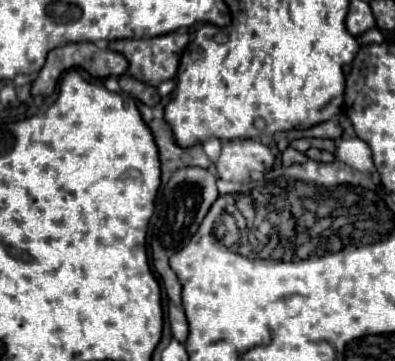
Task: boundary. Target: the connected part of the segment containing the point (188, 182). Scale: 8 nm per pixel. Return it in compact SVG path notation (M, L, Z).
M180 168L170 176L168 184L162 188L162 196L156 202L156 210L154 210L154 216L150 220L152 264L164 282L164 290L168 296L168 320L170 320L172 334L178 342L186 342L188 322L186 322L186 316L182 310L182 300L180 300L182 286L178 284L174 270L168 266L168 258L180 246L184 246L184 242L190 242L190 238L196 234L200 222L204 220L206 212L210 210L210 206L214 204L214 200L218 196L220 196L220 192L216 186L216 178L208 170L204 170L204 168Z

